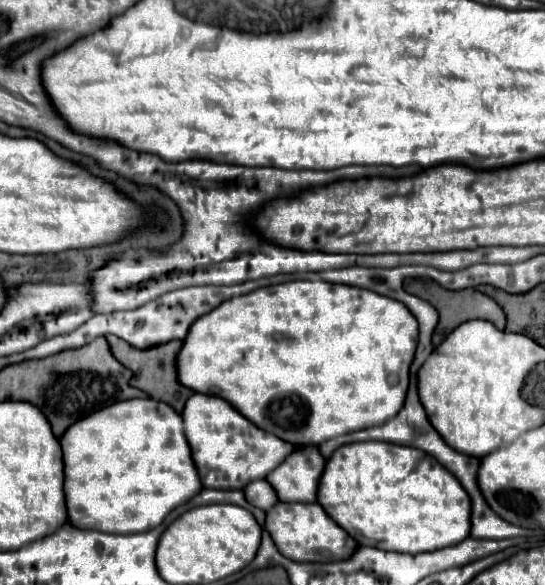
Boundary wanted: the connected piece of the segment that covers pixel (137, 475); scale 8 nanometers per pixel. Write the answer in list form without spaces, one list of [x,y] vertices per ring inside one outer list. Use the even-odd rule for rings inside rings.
[[[129,399],[99,409],[73,423],[61,437],[65,451],[65,497],[71,525],[109,533],[141,533],[165,521],[179,505],[195,497],[203,485],[183,433],[181,415],[155,399]]]

